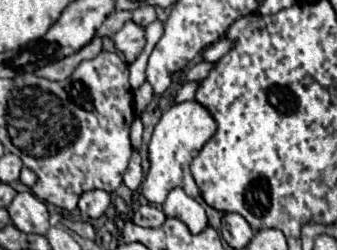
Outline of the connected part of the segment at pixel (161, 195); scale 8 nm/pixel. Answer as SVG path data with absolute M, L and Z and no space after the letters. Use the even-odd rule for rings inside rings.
M186 100L186 102L174 104L170 110L166 110L152 132L150 170L142 182L142 194L154 204L164 204L168 192L176 186L182 186L188 196L198 198L200 190L190 174L190 162L202 150L202 146L212 138L214 132L216 132L216 120L196 100ZM186 152L188 152L188 156L184 156Z

